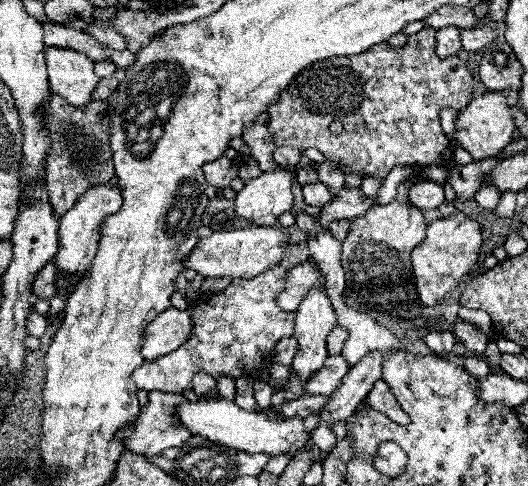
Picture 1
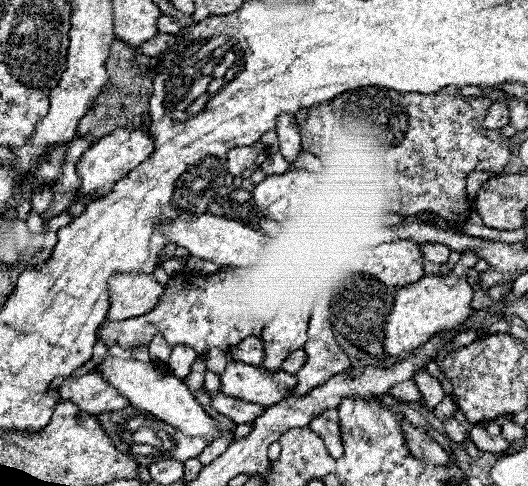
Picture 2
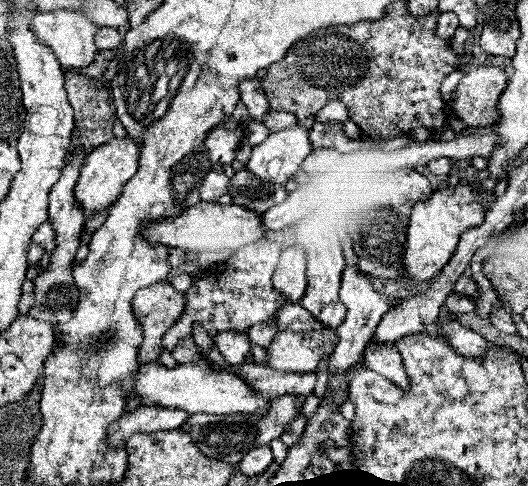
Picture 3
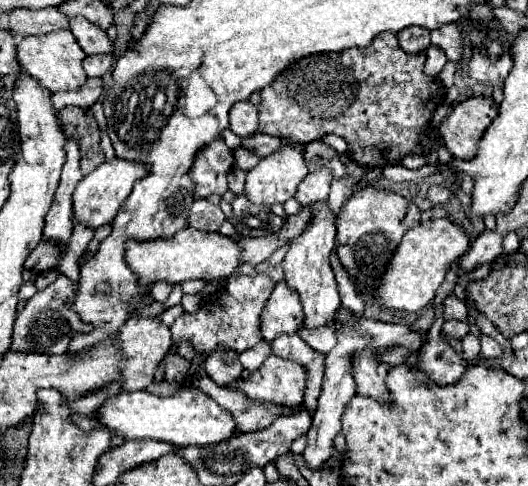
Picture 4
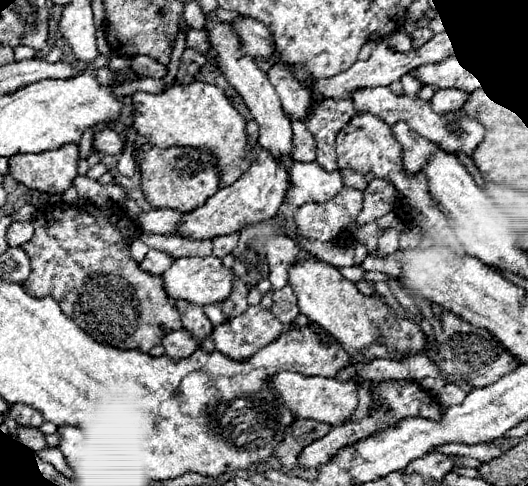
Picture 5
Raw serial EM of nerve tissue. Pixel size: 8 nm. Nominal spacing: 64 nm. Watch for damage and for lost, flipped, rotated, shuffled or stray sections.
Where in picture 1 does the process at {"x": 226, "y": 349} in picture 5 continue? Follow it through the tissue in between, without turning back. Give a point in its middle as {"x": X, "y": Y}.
{"x": 220, "y": 173}

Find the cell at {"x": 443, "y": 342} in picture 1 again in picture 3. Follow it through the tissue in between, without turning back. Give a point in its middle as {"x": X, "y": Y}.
{"x": 458, "y": 304}

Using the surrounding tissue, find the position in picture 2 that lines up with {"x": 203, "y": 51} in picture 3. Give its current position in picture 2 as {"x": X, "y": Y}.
{"x": 253, "y": 66}

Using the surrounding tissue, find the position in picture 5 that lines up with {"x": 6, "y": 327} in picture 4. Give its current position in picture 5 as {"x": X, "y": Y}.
{"x": 496, "y": 383}

